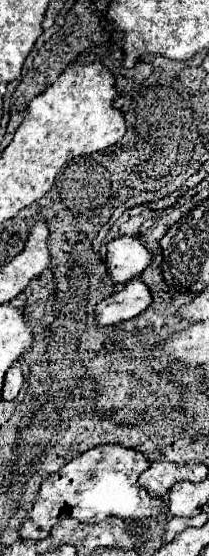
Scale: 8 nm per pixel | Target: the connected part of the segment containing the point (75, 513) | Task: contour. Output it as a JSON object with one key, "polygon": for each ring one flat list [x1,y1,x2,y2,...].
{"polygon":[[99,445,87,451,87,459,75,457,57,473,49,475,37,495,35,509,23,521,23,539,47,539,51,527,65,517,75,517,81,523,99,523,105,517,119,519,149,519,157,517,163,507,163,499,151,499,149,493,139,487,137,477,149,469,151,463,143,453,121,445]]}

